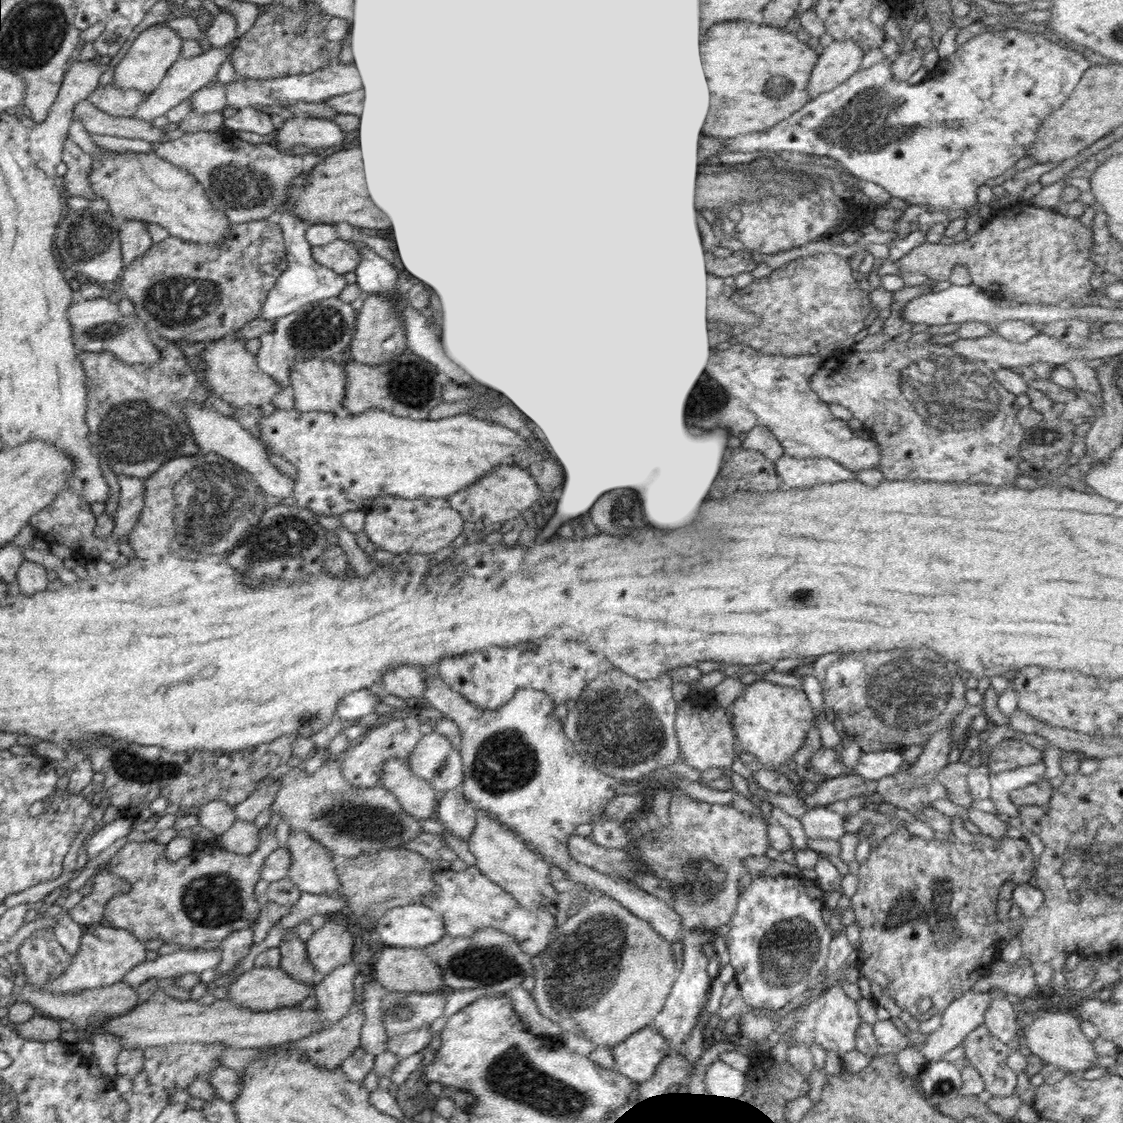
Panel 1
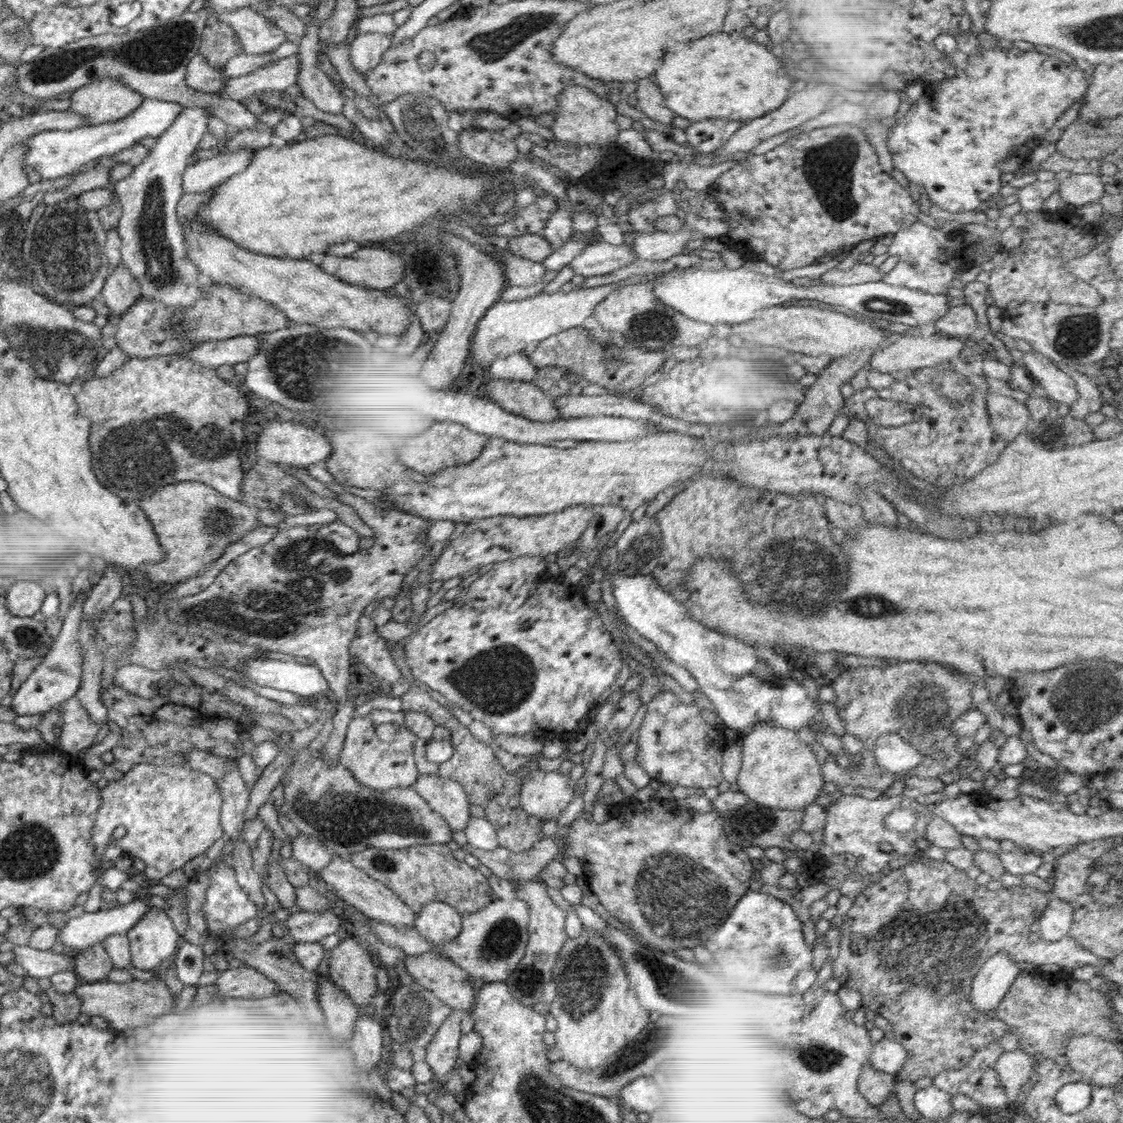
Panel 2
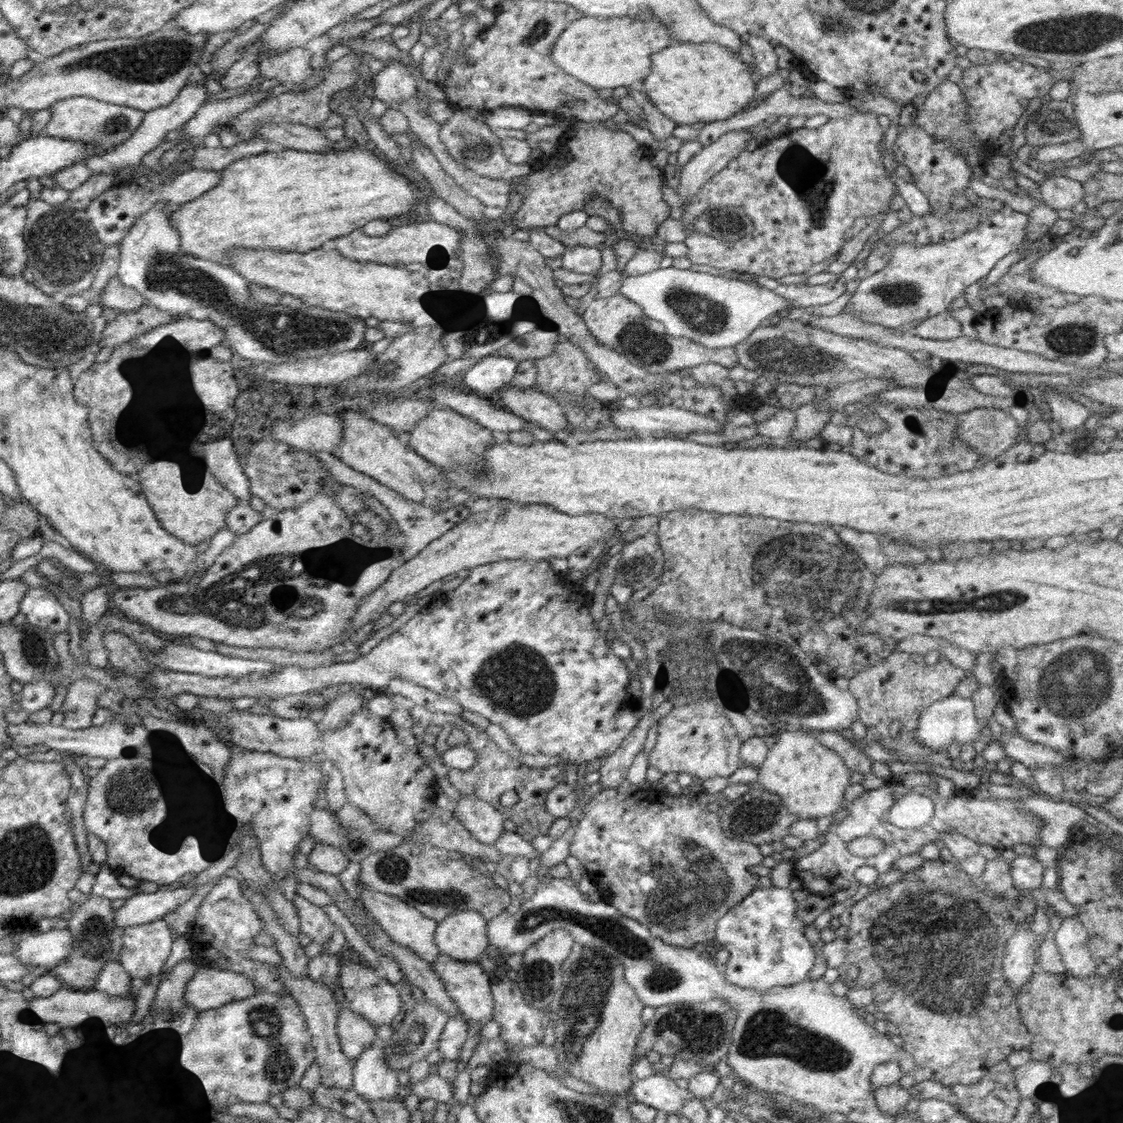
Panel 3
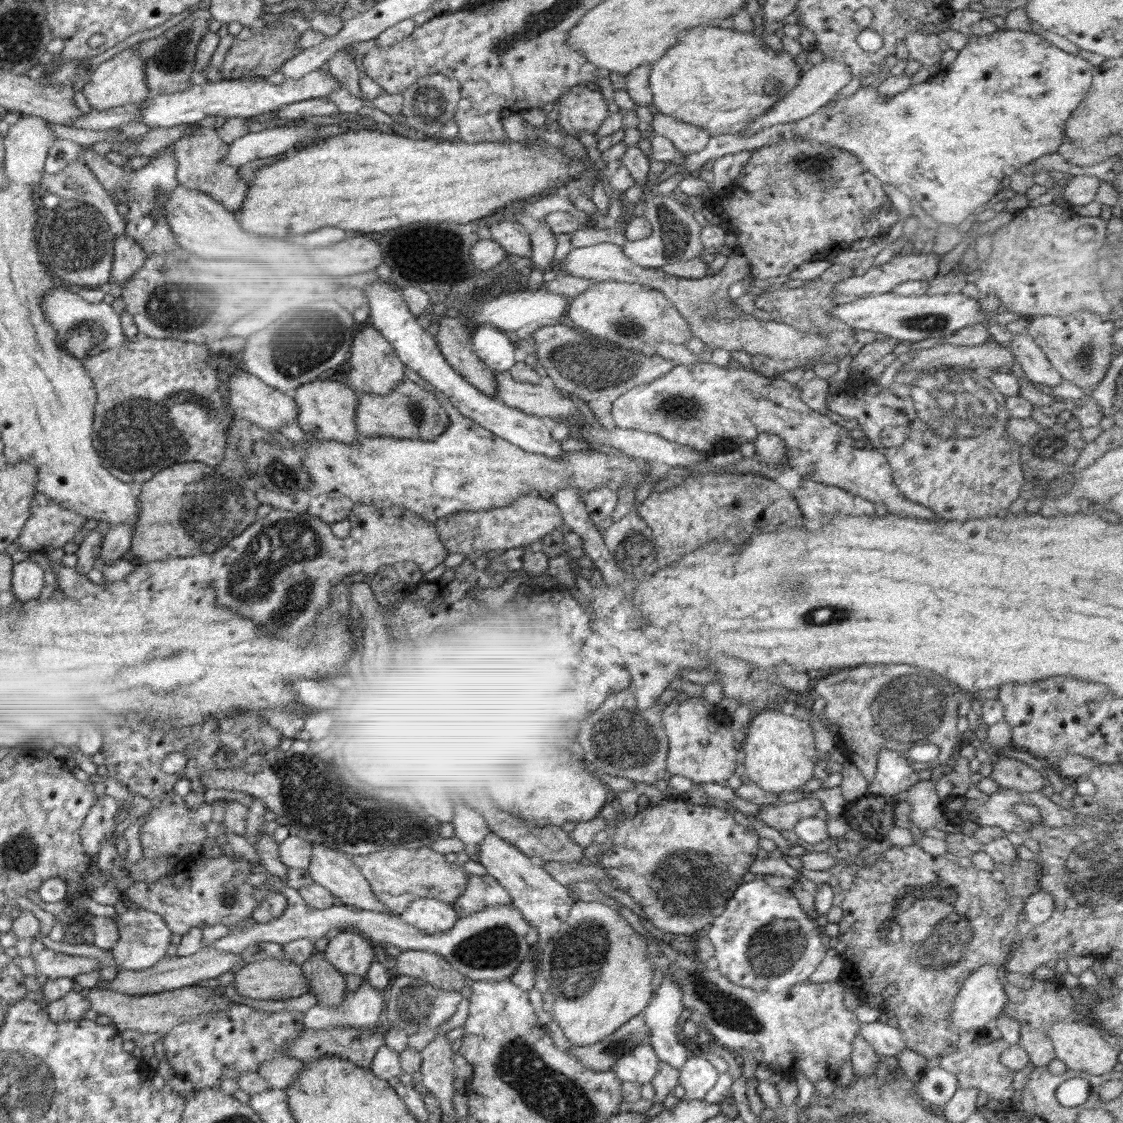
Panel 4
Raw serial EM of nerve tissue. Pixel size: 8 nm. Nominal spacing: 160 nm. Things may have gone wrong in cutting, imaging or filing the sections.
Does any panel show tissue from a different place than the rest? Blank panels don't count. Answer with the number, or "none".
none

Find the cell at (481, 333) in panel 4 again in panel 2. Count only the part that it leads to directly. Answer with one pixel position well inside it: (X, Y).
(517, 366)

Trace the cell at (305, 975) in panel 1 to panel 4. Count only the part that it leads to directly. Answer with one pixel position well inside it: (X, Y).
(330, 987)

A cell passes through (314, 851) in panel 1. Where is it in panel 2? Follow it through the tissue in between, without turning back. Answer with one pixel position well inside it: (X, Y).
(374, 899)

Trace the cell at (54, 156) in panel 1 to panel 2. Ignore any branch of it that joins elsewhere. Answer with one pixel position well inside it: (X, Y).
(7, 179)

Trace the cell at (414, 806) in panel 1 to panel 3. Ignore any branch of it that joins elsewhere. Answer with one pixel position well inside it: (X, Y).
(487, 823)

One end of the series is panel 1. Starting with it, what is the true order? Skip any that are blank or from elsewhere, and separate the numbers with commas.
1, 4, 2, 3

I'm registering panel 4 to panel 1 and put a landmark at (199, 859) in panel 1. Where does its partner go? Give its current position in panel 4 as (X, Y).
(209, 844)

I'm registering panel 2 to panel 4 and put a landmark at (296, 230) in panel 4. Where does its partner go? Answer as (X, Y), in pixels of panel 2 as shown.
(294, 245)

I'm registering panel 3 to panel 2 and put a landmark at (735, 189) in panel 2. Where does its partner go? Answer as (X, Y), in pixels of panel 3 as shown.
(722, 194)

